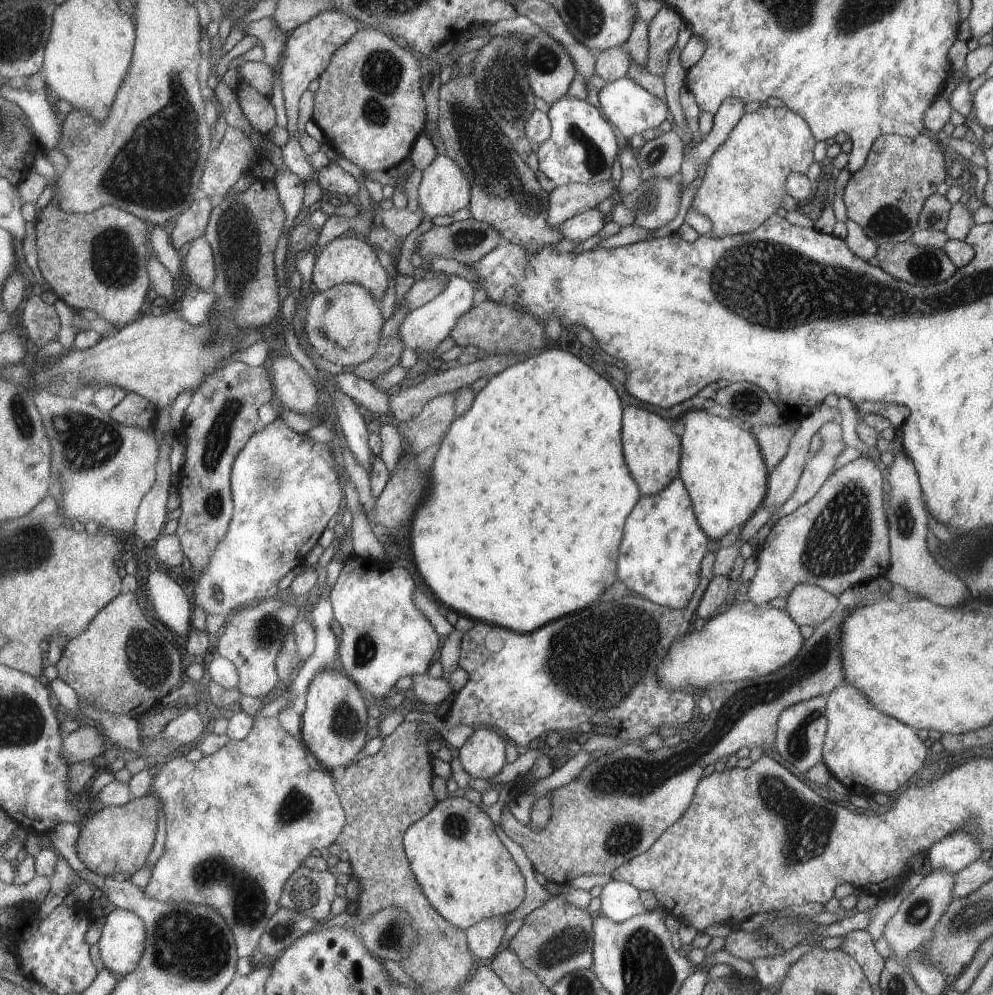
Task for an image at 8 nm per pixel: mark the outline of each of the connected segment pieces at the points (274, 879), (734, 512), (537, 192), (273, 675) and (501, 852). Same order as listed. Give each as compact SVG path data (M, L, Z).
M257 717L254 725L250 728L247 736L240 741L229 739L219 750L213 754L203 755L195 762L190 761L186 756L180 758L171 758L163 765L155 767L153 772L153 784L150 791L155 790L164 804L166 818L166 839L162 856L156 862L150 881L143 888L145 894L151 898L164 903L180 903L187 901L196 905L207 905L214 908L234 931L235 944L238 946L238 955L240 957L249 956L258 946L258 940L262 936L263 929L269 924L269 920L277 912L279 906L279 897L282 896L282 888L287 878L299 868L305 858L316 854L321 848L327 848L330 844L337 842L338 834L342 832L343 810L339 806L338 794L335 794L332 776L327 772L313 772L305 760L305 746L296 739L294 735L289 734L278 718L275 717Z
M690 409L681 417L685 420L682 438L682 460L679 478L689 491L694 515L706 537L719 541L733 526L741 527L761 506L768 481L762 454L755 438L733 424L719 420L701 409Z
M453 69L446 84L441 85L438 95L437 130L445 146L445 154L458 163L458 167L470 183L470 202L467 209L475 220L486 222L494 227L505 242L523 245L527 252L535 252L543 245L554 245L562 239L559 227L549 227L546 223L549 193L542 189L537 175L523 160L513 160L510 140L499 130L494 120L487 114L482 100L478 97L477 83L471 74L457 76Z
M274 600L249 604L237 611L221 628L217 640L216 656L230 660L237 669L238 681L235 687L240 694L251 698L263 698L278 683L277 668L274 666L277 654L283 646L285 636L291 632L294 621L301 616L299 608L290 600Z
M446 797L436 803L429 813L409 826L402 840L410 869L423 894L430 905L454 927L465 930L484 918L510 913L522 904L525 896L524 876L497 836L489 815L464 797Z

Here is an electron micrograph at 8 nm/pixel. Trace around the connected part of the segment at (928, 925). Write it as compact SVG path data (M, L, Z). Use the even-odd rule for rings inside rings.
M943 867L930 870L922 876L919 884L902 900L897 911L887 920L882 935L888 944L888 950L891 950L899 960L905 960L907 952L918 950L923 943L928 944L933 925L951 902L954 874Z

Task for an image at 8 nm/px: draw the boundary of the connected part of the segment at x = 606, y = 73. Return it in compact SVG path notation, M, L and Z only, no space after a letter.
M623 46L611 47L601 51L595 59L594 74L597 74L602 82L610 83L625 77L629 66L631 66L630 54Z

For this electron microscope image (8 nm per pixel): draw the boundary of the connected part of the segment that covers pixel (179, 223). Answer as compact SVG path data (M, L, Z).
M198 195L193 204L175 218L176 223L171 232L171 240L177 250L183 248L187 242L190 243L197 237L203 236L210 210L213 207L210 201L209 197Z

